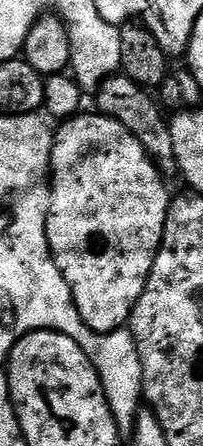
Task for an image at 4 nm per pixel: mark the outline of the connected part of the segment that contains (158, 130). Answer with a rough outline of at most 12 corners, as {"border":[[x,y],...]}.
{"border":[[120,72],[94,91],[94,109],[125,124],[160,174],[177,167],[160,103]]}

